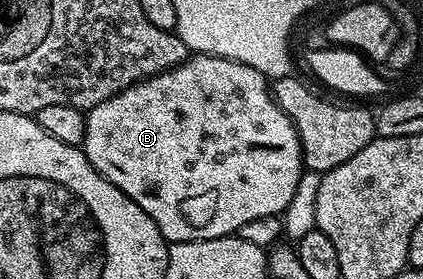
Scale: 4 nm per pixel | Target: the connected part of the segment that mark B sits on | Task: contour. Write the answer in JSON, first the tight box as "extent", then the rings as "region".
{"extent":[81,53,305,243],"region":[[[208,53],[188,56],[186,61],[166,69],[164,73],[147,77],[143,81],[138,81],[136,85],[129,86],[125,91],[114,93],[109,99],[86,110],[86,114],[87,126],[81,148],[89,159],[89,163],[93,163],[96,171],[105,175],[105,179],[109,179],[113,187],[125,191],[125,195],[129,195],[129,199],[133,199],[133,203],[137,203],[137,207],[141,207],[141,211],[145,211],[145,215],[149,215],[149,219],[157,223],[161,235],[169,243],[221,239],[238,234],[239,229],[245,227],[245,223],[258,217],[279,217],[283,213],[286,214],[289,210],[289,201],[297,190],[298,180],[301,179],[305,170],[303,152],[295,124],[276,103],[268,77],[261,71],[233,59],[214,57]]]}

